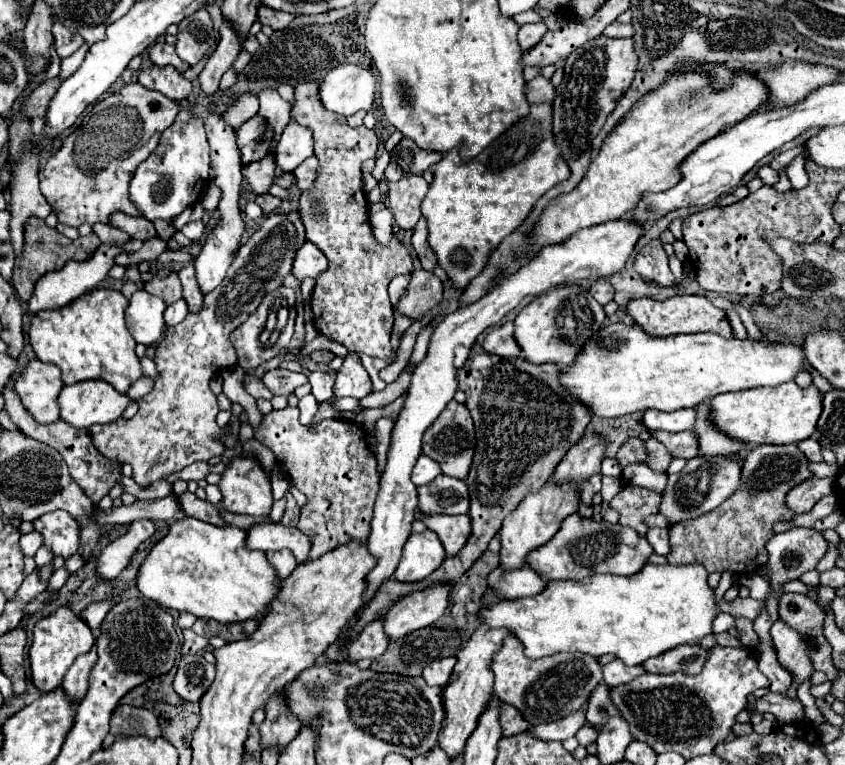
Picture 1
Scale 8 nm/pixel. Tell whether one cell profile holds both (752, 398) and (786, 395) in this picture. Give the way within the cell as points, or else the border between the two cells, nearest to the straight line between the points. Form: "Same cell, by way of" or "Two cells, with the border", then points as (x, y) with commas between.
Same cell, by way of (769, 399)

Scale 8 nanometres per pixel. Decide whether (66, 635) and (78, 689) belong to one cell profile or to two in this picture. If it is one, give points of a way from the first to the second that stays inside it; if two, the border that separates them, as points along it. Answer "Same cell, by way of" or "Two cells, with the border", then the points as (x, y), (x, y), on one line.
Two cells, with the border (62, 687), (63, 677), (67, 674), (70, 666), (73, 665), (75, 659), (83, 653), (88, 653), (95, 646)

